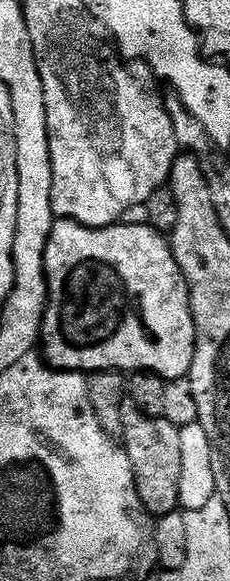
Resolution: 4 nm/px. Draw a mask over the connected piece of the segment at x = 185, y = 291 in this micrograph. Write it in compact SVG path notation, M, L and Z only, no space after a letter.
M72 219L55 222L43 253L46 312L42 318L40 351L46 354L45 362L60 371L150 371L167 381L187 378L196 337L190 312L190 286L163 232L141 222L125 223L93 228Z

